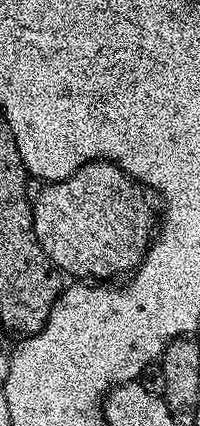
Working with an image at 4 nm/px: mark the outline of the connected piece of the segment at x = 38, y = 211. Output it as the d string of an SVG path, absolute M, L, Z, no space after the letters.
M95 159L92 163L82 165L74 173L70 173L70 177L48 181L43 184L44 187L40 192L35 192L32 199L32 220L34 221L34 233L36 239L42 245L42 249L46 253L46 257L50 257L50 261L65 276L73 275L72 279L76 281L112 281L115 275L127 276L129 273L135 272L140 266L140 262L144 259L144 254L148 252L148 247L154 241L154 232L158 227L158 211L152 208L153 196L147 187L143 187L136 179L132 179L125 171L120 168L118 163L110 163L107 159Z

